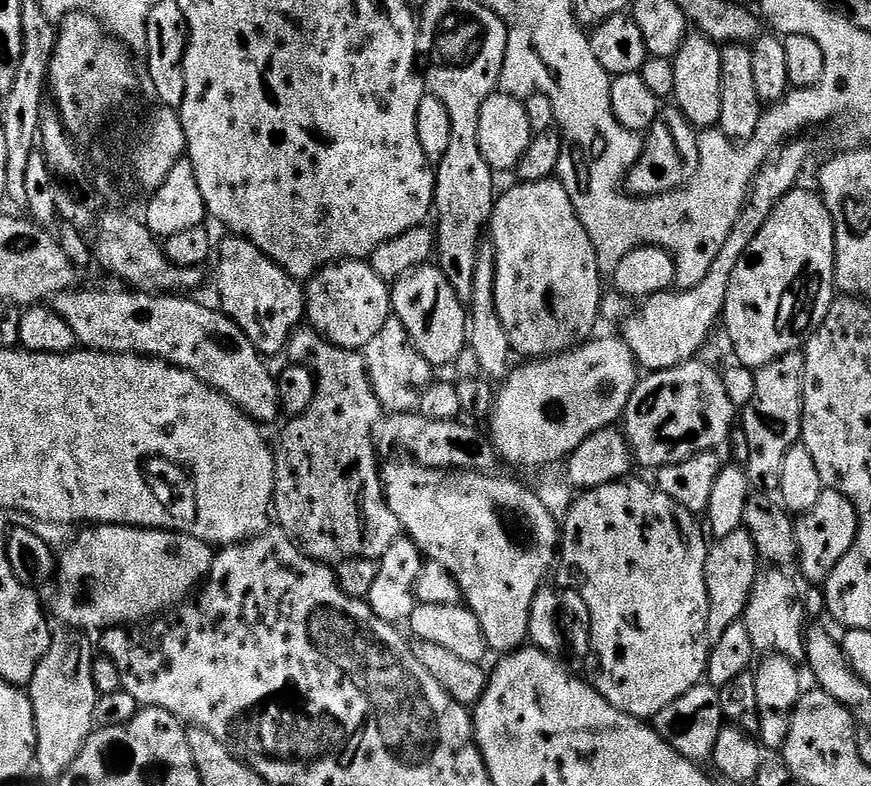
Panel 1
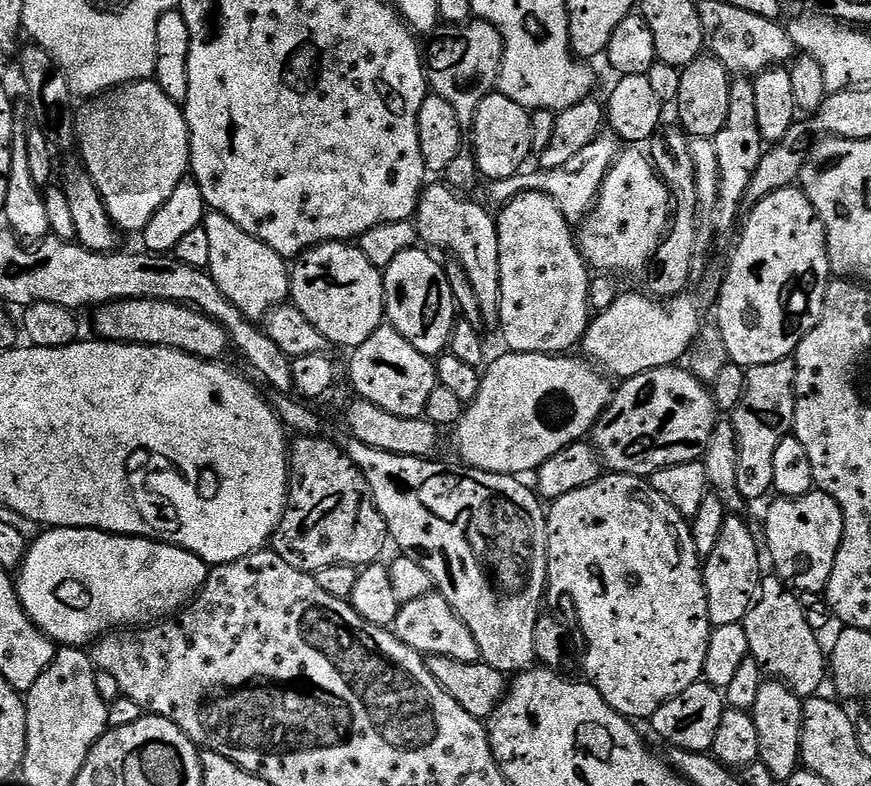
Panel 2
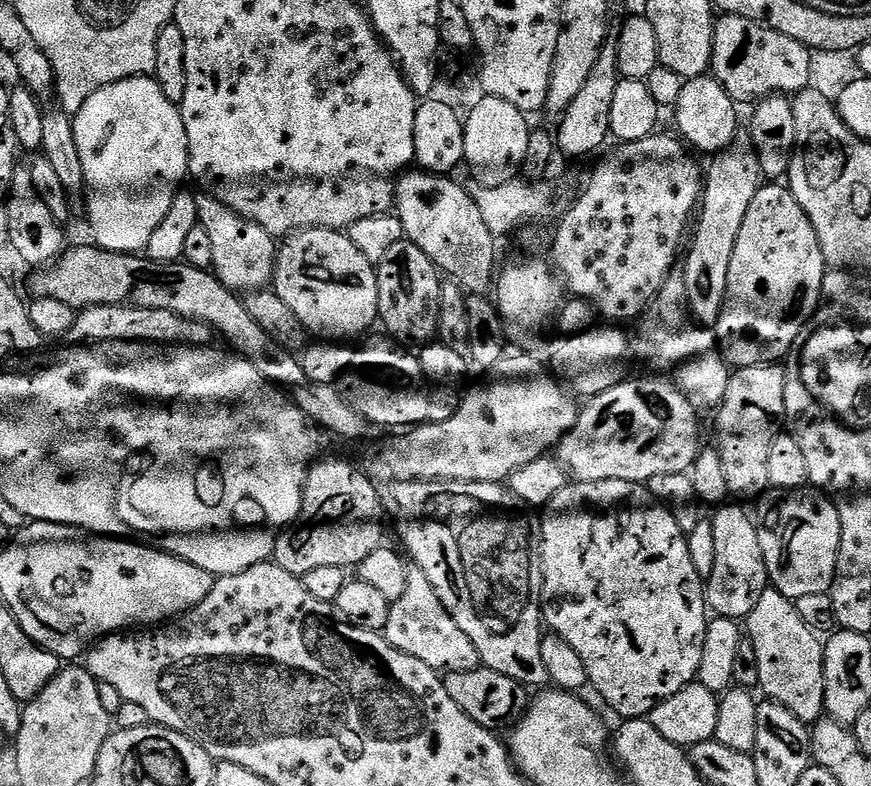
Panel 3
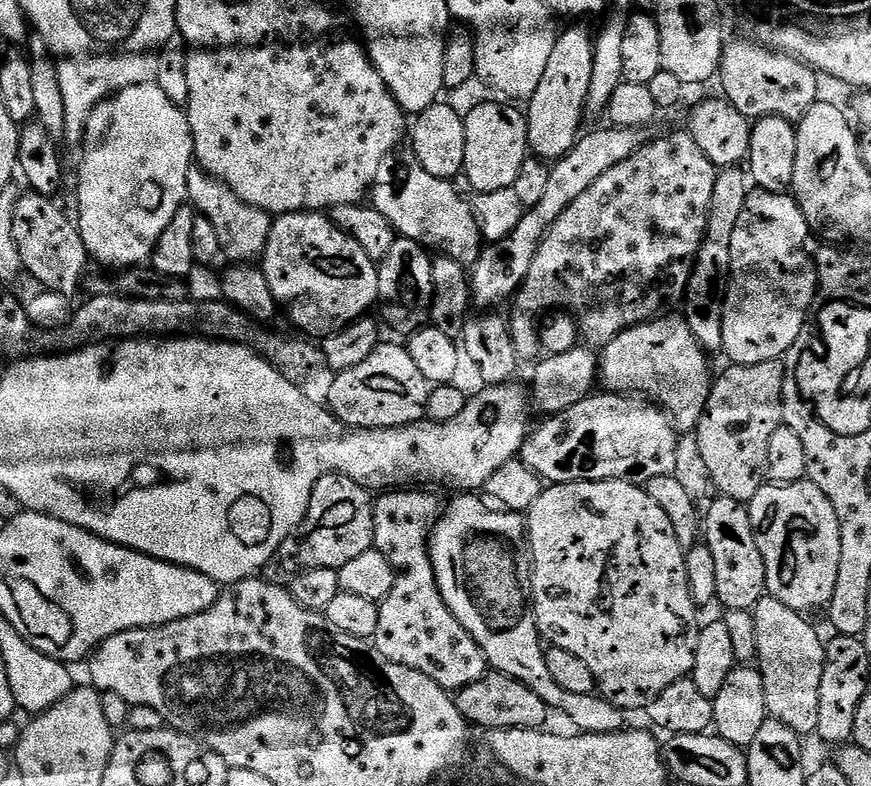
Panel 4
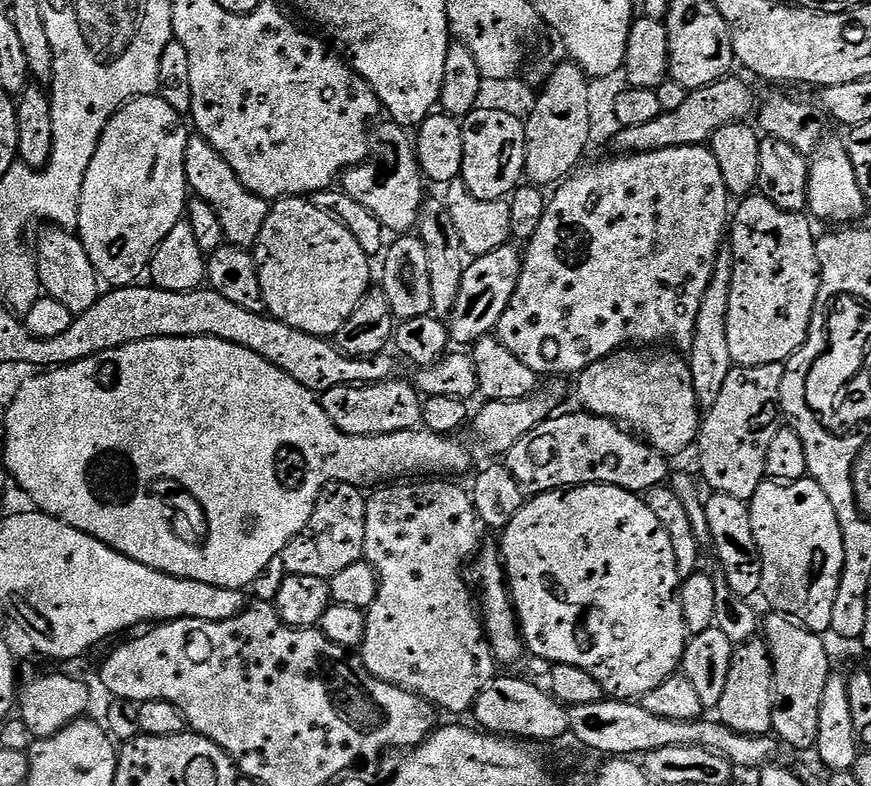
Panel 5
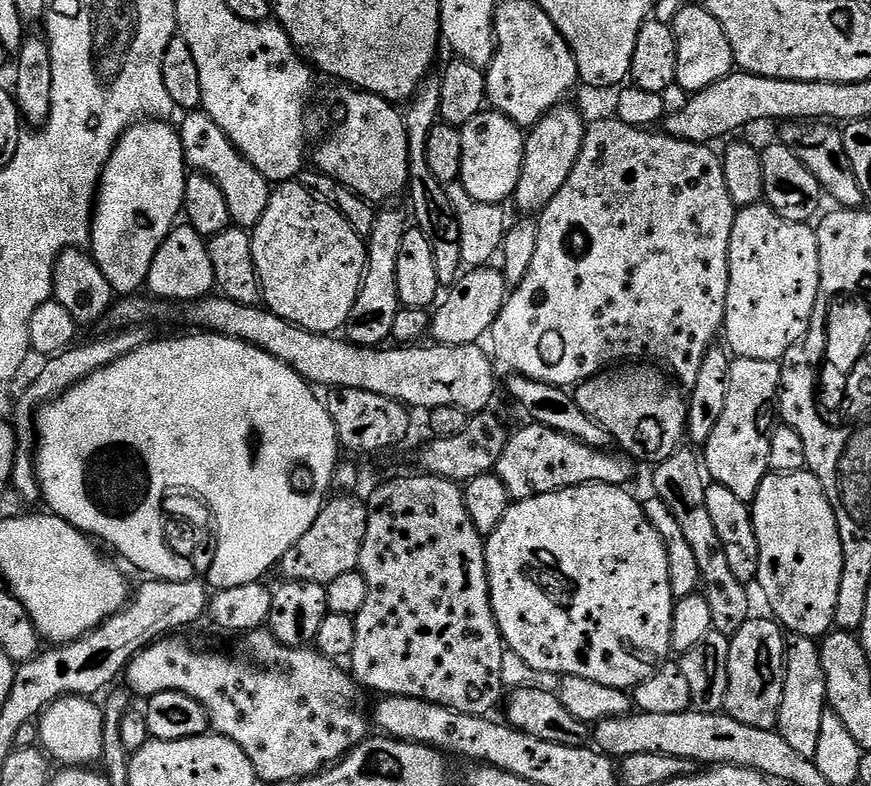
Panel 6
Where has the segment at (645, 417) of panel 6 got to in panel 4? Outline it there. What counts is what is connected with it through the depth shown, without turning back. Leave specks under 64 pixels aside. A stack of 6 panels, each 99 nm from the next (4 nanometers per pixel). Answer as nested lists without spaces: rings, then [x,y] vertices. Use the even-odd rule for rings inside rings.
[[[661,314],[655,320],[647,320],[645,324],[622,330],[622,334],[618,334],[608,344],[603,345],[598,356],[598,380],[601,385],[605,384],[608,387],[605,389],[609,393],[635,394],[637,397],[647,398],[668,413],[673,425],[681,433],[692,434],[700,425],[700,419],[712,393],[714,371],[712,372],[711,366],[708,365],[708,360],[709,353],[705,352],[698,338],[694,338],[683,315]]]

